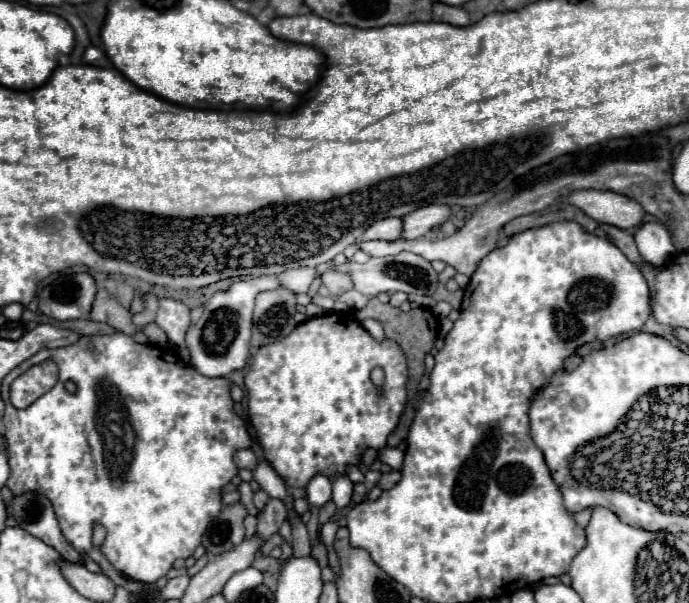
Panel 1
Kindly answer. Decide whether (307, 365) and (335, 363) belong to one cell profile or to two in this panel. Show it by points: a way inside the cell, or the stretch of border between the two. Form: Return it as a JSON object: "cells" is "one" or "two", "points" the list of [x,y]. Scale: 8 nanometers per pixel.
{"cells":"one","points":[[321,367]]}

